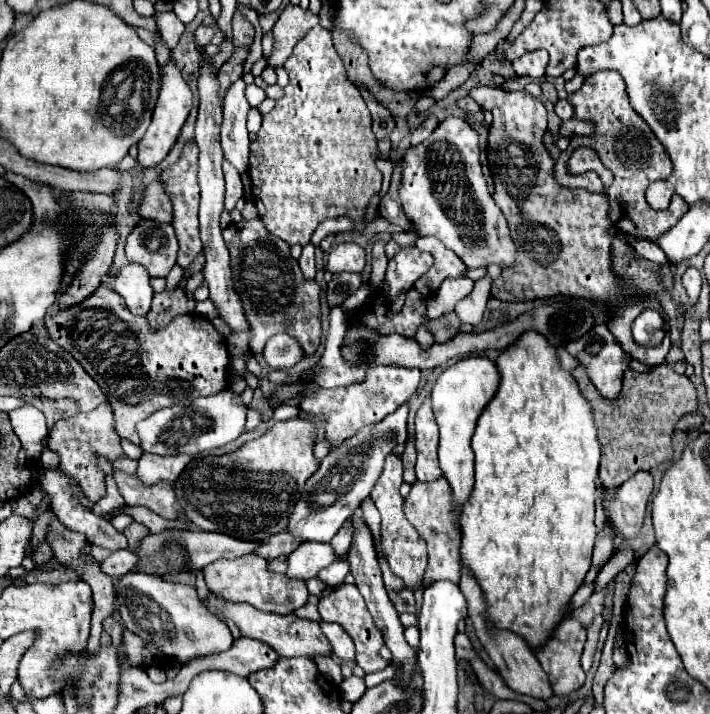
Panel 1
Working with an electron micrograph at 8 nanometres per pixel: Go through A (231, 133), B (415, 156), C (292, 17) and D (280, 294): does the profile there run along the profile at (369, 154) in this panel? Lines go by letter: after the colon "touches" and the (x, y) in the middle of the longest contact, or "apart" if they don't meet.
A: touches (249, 156)
B: apart
C: touches (298, 41)
D: touches (273, 233)

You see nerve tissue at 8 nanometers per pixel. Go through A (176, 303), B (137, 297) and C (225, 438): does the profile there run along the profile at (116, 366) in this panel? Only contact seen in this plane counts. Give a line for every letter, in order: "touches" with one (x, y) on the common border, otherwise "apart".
A: touches (163, 324)
B: touches (124, 300)
C: touches (173, 405)

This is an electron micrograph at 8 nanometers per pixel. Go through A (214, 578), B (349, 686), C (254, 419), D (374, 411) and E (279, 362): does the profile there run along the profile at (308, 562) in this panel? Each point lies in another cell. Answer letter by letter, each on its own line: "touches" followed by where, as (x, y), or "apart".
A: touches (293, 578)
B: apart
C: apart
D: apart
E: apart

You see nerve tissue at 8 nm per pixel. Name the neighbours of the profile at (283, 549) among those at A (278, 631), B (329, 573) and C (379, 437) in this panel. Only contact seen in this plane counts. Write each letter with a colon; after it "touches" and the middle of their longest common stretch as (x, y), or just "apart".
A: apart
B: apart
C: touches (292, 535)

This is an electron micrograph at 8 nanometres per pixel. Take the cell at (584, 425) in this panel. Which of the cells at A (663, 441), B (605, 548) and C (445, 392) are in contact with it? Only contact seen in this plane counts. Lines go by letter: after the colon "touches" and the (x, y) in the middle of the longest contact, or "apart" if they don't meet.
A: touches (594, 422)
B: touches (593, 548)
C: touches (471, 446)

